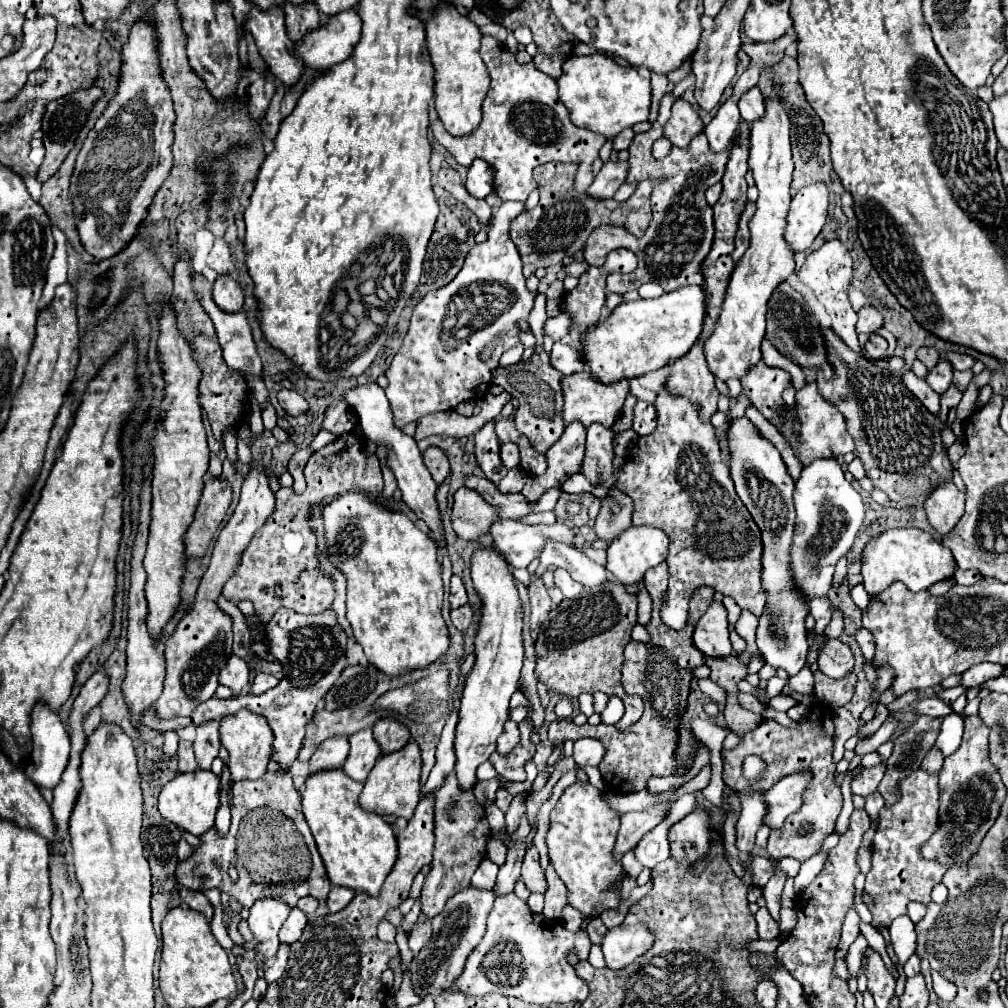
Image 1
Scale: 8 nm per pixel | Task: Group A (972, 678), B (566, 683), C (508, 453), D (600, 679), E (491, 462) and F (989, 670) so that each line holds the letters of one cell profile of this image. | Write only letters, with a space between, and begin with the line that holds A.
A F
B D
C
E

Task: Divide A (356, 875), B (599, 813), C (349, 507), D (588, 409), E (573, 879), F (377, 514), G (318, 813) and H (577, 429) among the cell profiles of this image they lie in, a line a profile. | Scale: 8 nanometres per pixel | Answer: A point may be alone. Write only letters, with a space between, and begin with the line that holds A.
A G
B E
C F
D
H

